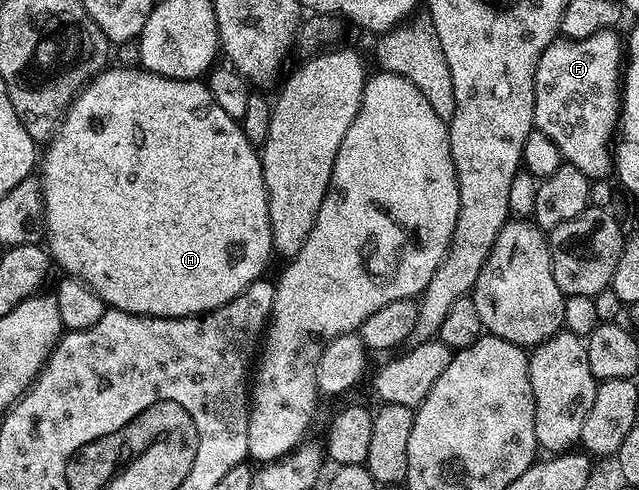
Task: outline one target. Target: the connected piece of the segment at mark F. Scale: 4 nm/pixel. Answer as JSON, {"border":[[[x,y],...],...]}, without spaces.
{"border":[[[606,31],[588,41],[552,41],[535,67],[536,132],[551,139],[562,158],[590,179],[610,176],[614,168],[611,138],[619,116],[619,82],[623,77],[623,41],[615,34]]]}

